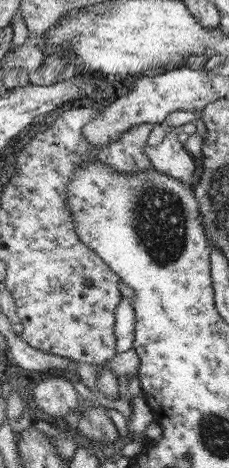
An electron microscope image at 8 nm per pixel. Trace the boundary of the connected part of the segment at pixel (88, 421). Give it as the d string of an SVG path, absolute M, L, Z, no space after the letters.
M90 405L78 420L75 421L80 435L88 437L93 443L112 443L118 438L118 430L108 417L108 413L99 407Z

